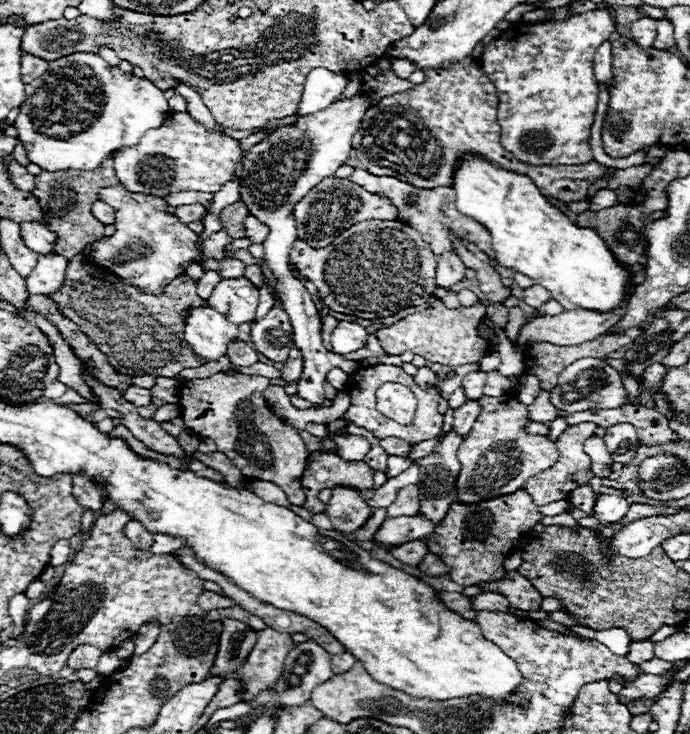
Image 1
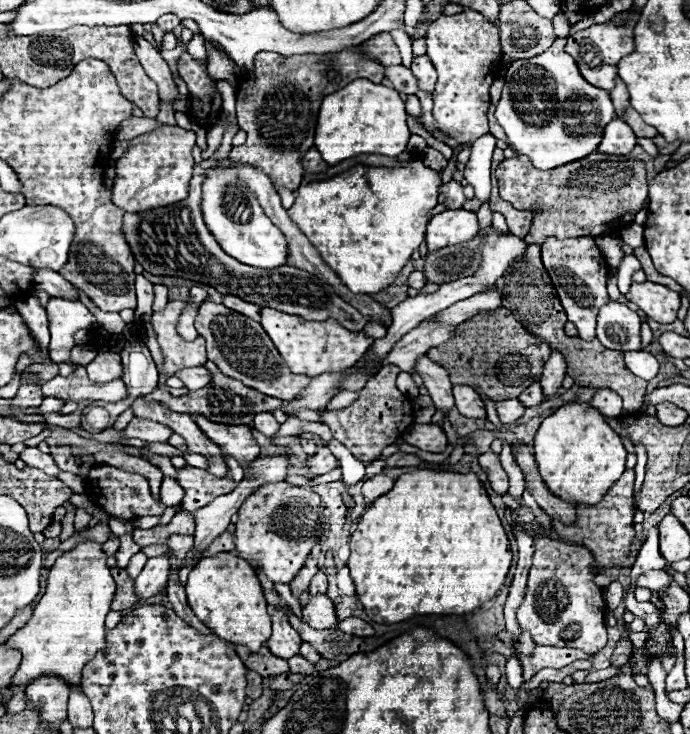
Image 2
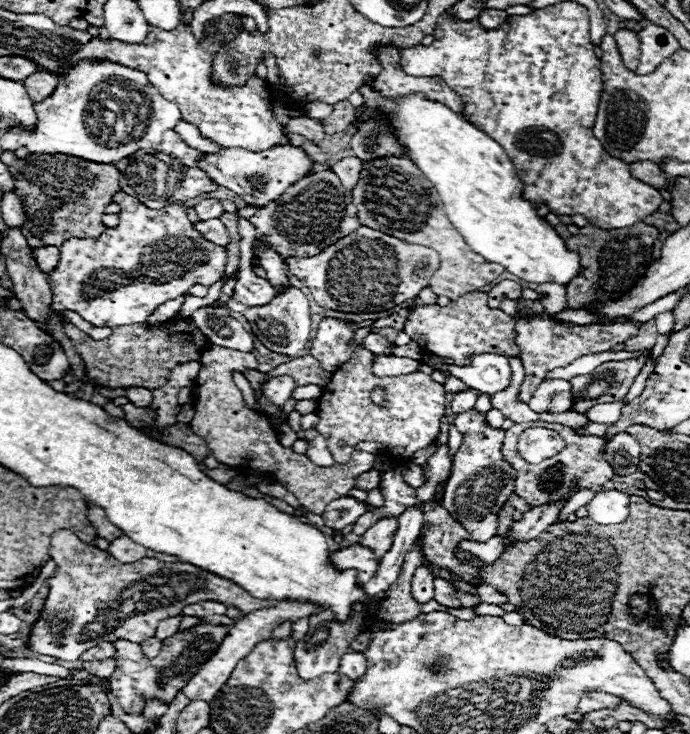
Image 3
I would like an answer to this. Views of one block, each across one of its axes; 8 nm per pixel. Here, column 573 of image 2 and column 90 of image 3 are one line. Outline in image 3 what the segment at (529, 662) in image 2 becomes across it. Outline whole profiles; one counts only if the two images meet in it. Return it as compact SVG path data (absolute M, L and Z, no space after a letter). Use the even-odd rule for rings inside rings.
M100 642L100 646L94 646L92 650L86 650L80 660L82 662L94 662L94 660L108 660L108 658L116 658L116 650L110 642Z

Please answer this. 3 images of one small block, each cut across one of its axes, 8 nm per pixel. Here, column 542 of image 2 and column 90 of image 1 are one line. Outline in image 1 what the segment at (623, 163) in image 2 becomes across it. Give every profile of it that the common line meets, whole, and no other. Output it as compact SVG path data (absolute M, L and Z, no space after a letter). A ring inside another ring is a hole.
M112 158L104 160L96 170L60 170L60 172L40 172L36 176L36 188L32 196L38 200L40 208L44 210L46 228L56 232L56 252L66 256L68 260L96 238L104 236L104 224L94 218L92 204L98 200L98 190L106 186L118 184Z

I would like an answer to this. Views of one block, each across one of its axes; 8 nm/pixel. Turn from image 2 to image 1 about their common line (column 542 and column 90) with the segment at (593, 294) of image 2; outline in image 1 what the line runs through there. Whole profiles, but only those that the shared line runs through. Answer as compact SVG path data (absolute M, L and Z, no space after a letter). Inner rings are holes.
M108 186L100 190L98 198L106 204L110 204L116 210L116 232L112 236L102 236L100 240L94 240L88 244L82 252L86 260L90 260L96 268L104 268L124 280L130 286L136 286L144 294L162 294L168 282L182 276L186 272L186 266L190 262L196 262L202 266L204 272L214 270L222 278L238 278L244 274L244 264L240 260L224 258L220 262L206 258L200 258L200 234L192 232L186 224L182 224L176 216L172 216L166 208L168 204L164 200L156 200L152 196L128 192L124 186Z

